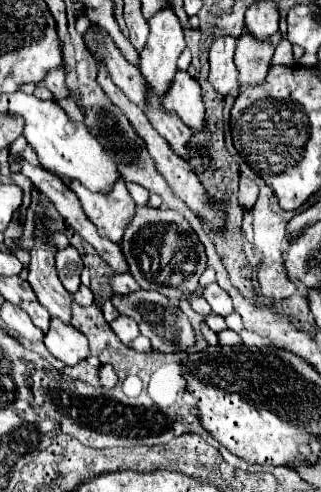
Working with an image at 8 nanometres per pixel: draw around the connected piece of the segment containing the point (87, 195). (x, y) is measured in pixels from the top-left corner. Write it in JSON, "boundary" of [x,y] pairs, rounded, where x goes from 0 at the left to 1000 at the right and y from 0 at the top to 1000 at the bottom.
{"boundary":[[[371,362],[340,390],[283,390],[240,366],[227,366],[215,382],[246,398],[259,427],[271,443],[302,459],[302,472],[352,492],[371,492],[377,472],[389,467],[389,455],[402,455],[421,423],[389,370]]]}

